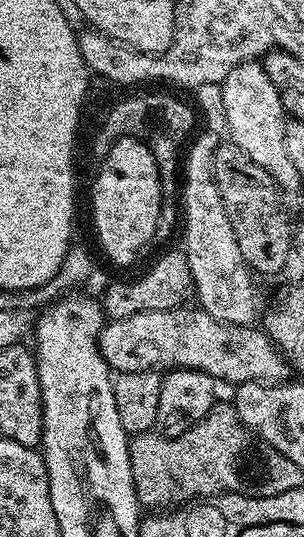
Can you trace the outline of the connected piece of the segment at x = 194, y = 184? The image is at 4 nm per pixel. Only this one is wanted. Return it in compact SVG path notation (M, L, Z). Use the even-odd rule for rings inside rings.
M202 135L196 139L185 152L184 182L180 187L180 219L184 224L180 239L182 235L186 242L184 252L191 271L192 291L195 296L198 294L197 306L216 317L216 321L244 327L255 322L255 276L240 253L240 245L236 245L232 221L228 221L224 201L220 201L220 189L214 180L214 154L220 142L219 136Z

